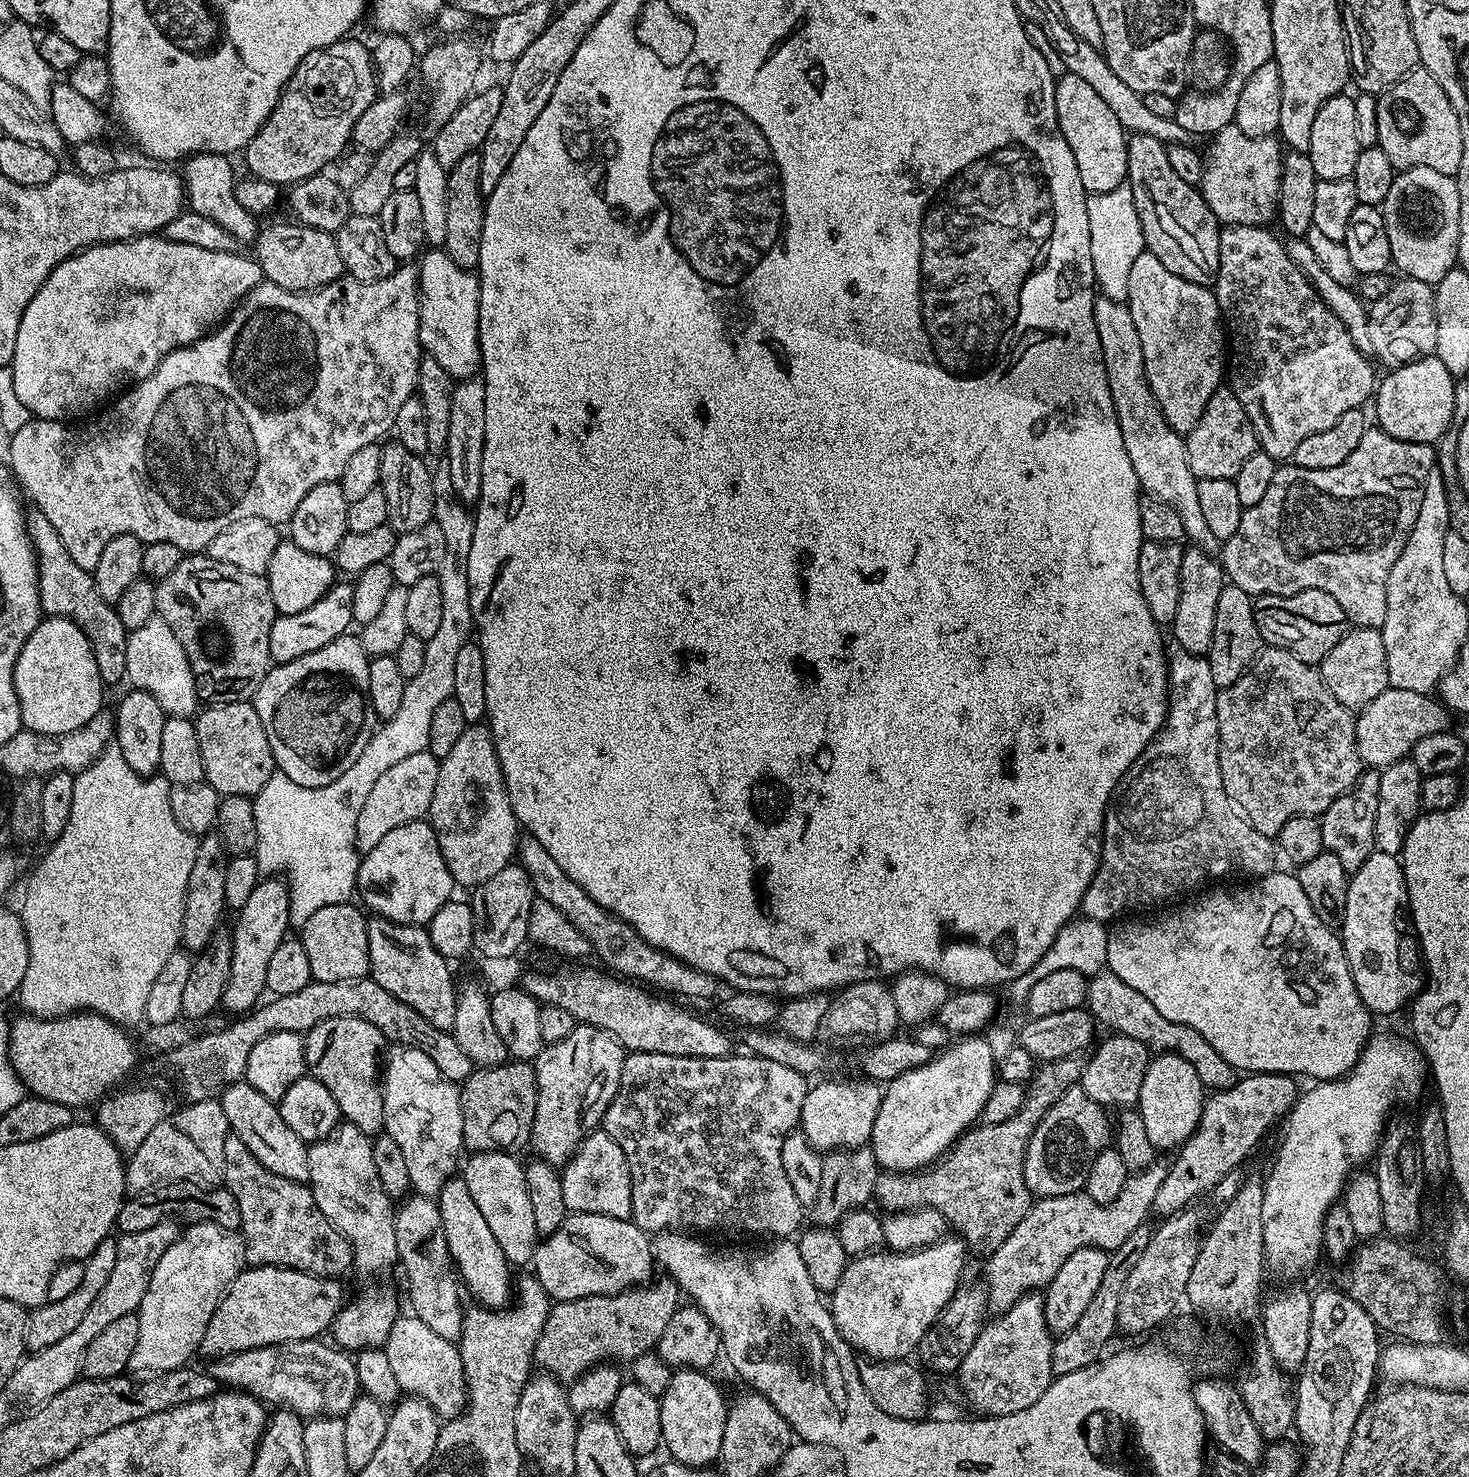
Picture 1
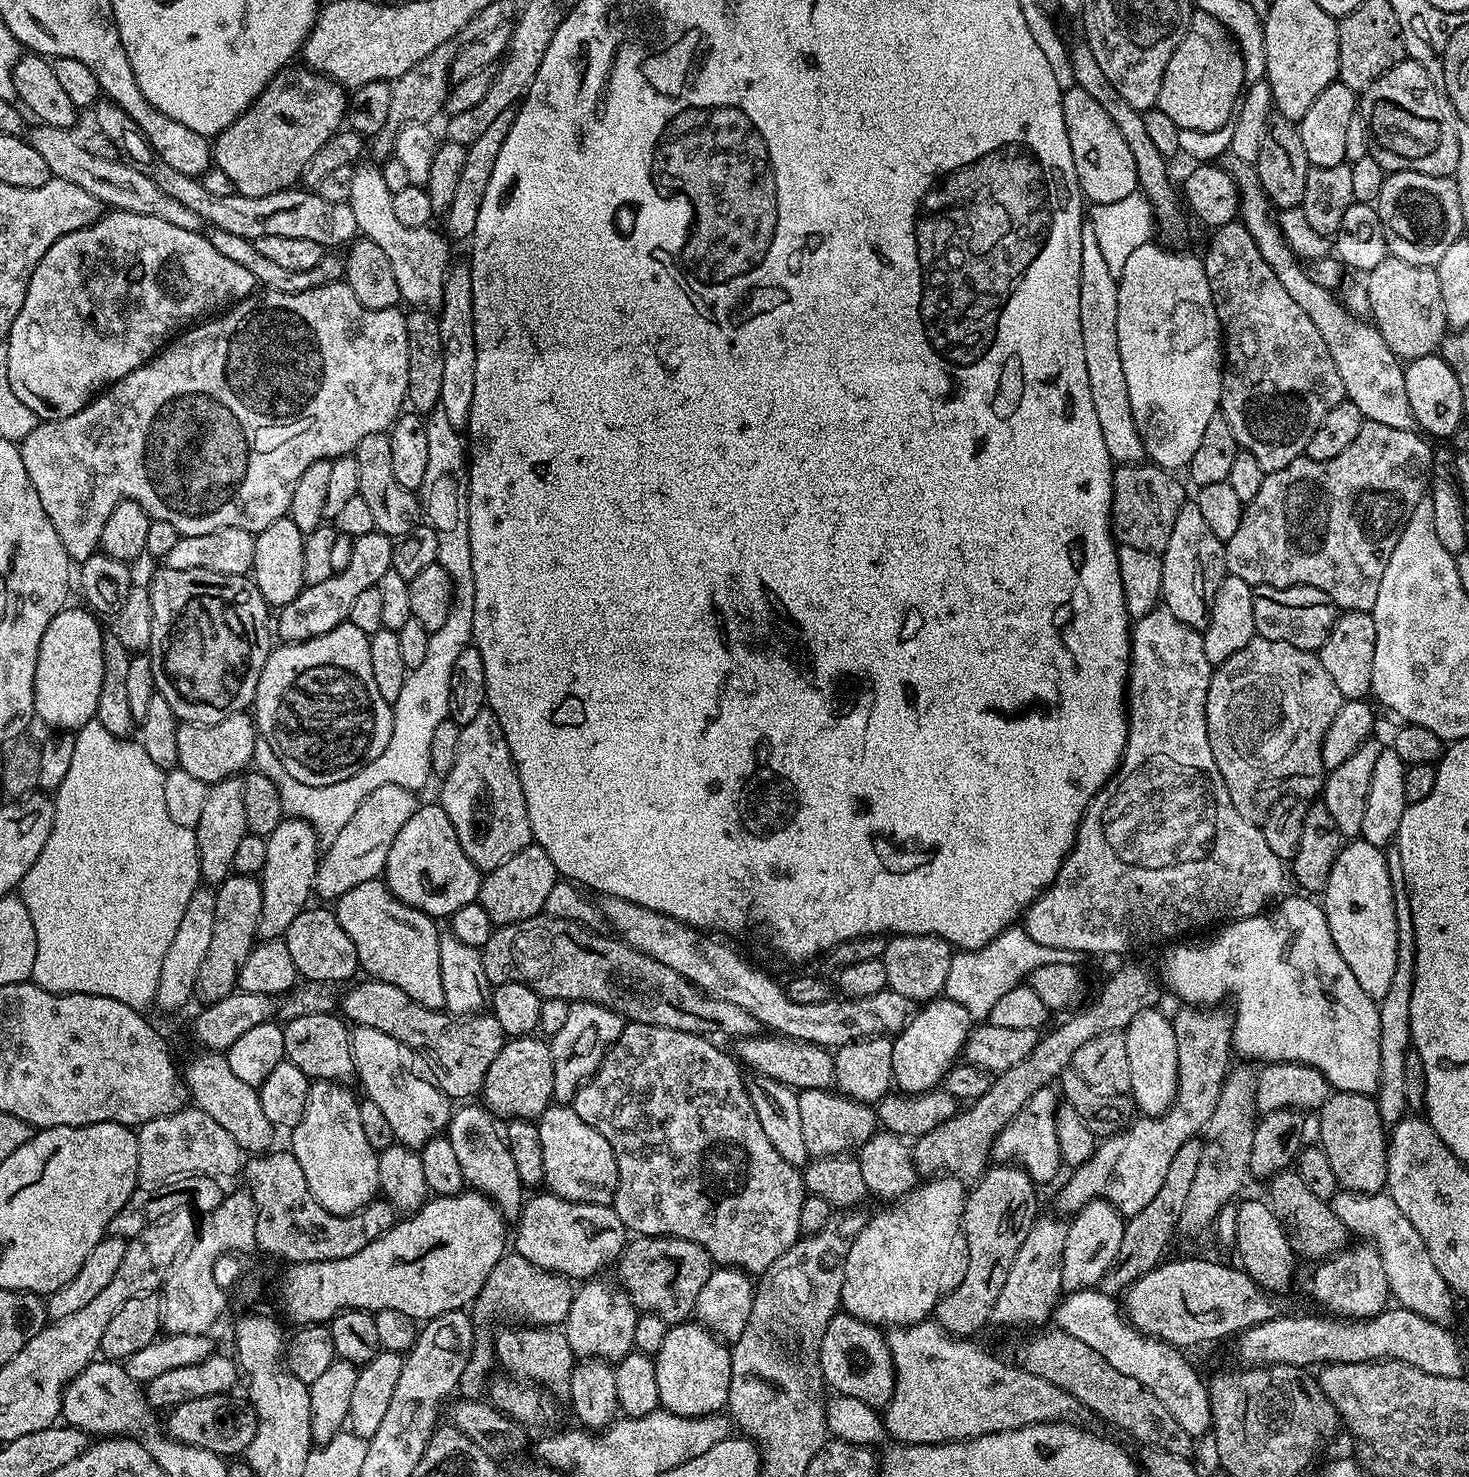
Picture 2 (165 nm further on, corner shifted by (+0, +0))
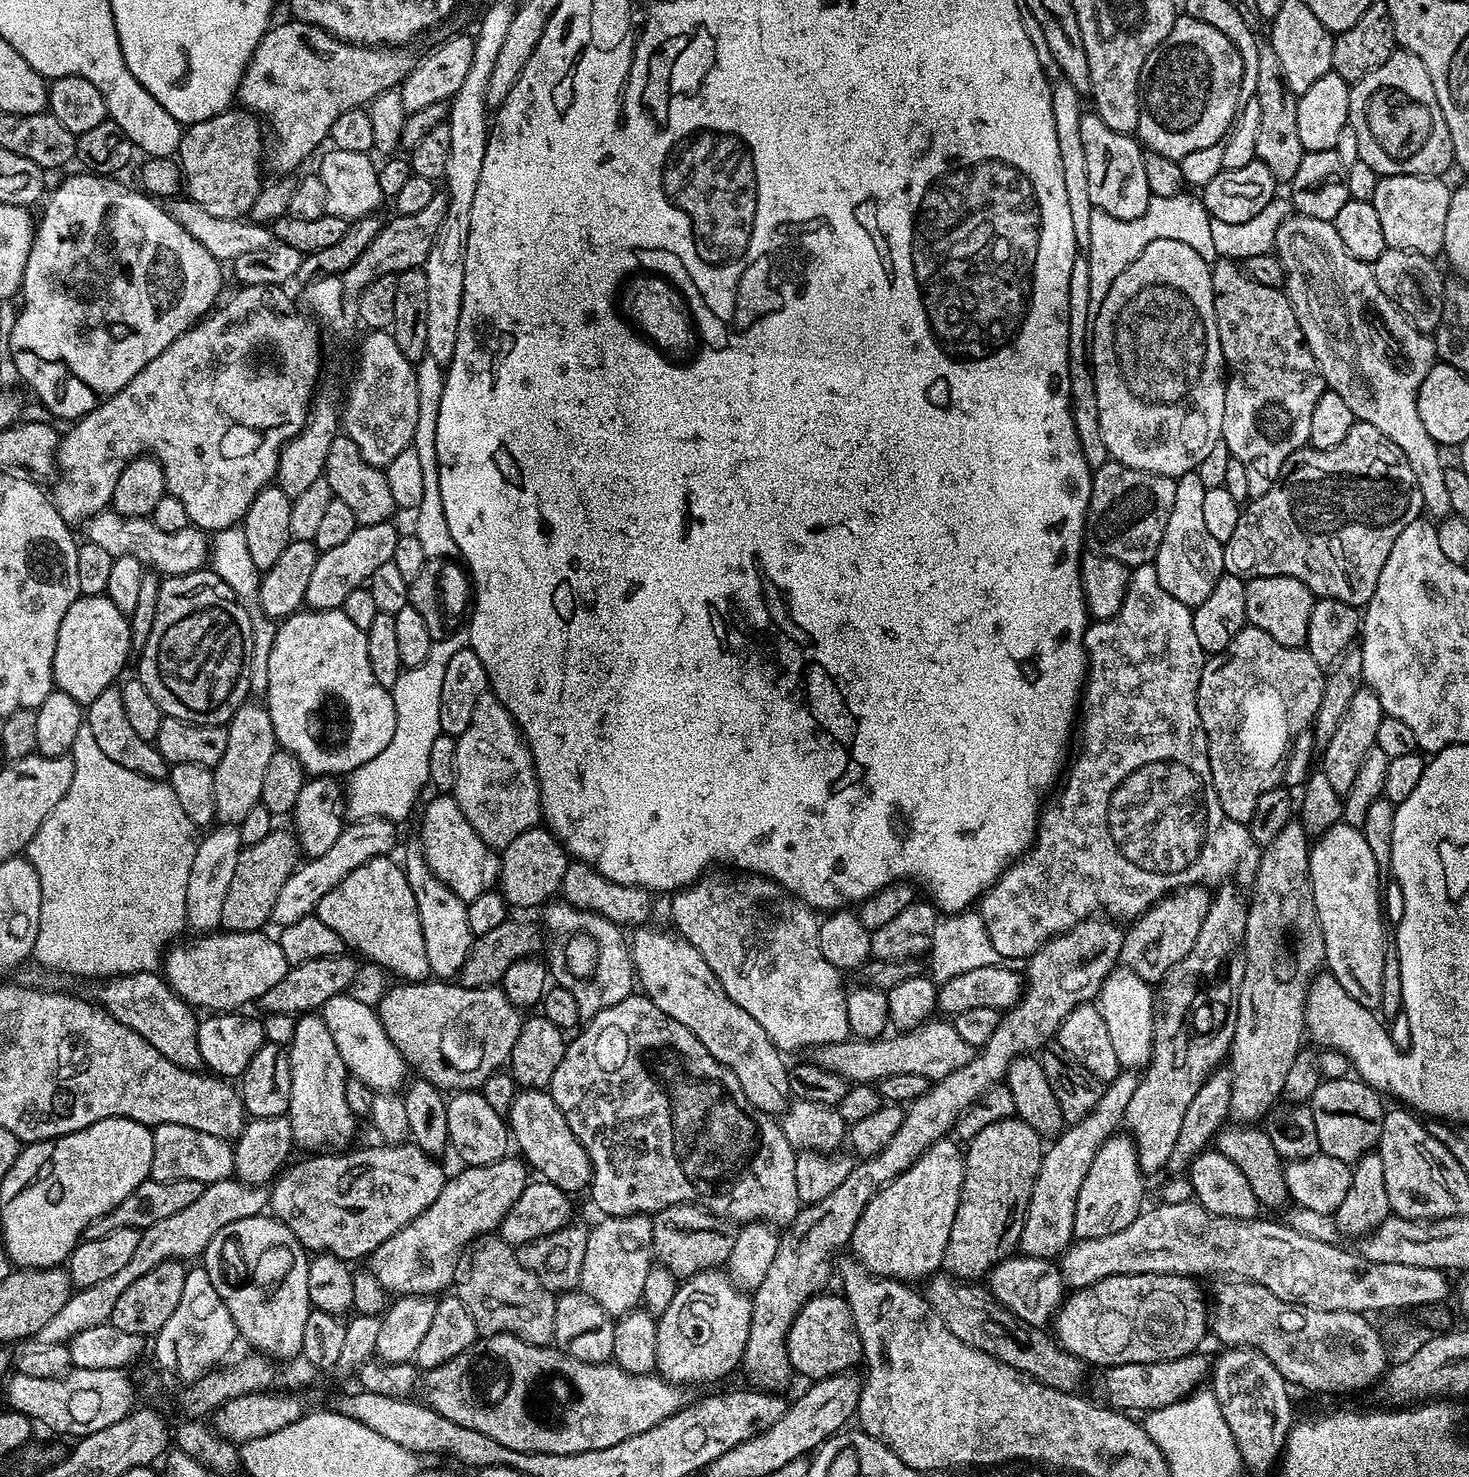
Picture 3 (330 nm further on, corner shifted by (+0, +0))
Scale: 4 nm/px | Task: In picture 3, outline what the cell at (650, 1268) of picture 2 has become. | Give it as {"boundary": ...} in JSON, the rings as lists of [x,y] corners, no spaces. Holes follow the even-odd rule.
{"boundary":[[[675,1204],[655,1213],[651,1219],[652,1250],[659,1267],[669,1268],[678,1278],[687,1278],[695,1272],[716,1270],[727,1265],[738,1231],[733,1221],[723,1220],[708,1209],[701,1208],[699,1204]]]}

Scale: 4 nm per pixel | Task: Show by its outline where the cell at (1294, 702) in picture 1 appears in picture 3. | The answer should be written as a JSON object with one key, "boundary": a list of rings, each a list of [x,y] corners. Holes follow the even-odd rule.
{"boundary":[[[1245,626],[1238,634],[1234,634],[1234,642],[1230,642],[1230,646],[1226,646],[1226,650],[1209,655],[1205,659],[1196,695],[1198,698],[1198,718],[1202,718],[1202,726],[1208,739],[1208,757],[1210,758],[1210,774],[1214,782],[1214,790],[1218,794],[1218,802],[1222,802],[1222,810],[1226,810],[1226,818],[1234,818],[1234,822],[1239,824],[1248,824],[1252,821],[1254,806],[1258,806],[1258,798],[1262,798],[1262,794],[1266,794],[1266,790],[1277,787],[1283,781],[1285,763],[1290,749],[1293,747],[1293,740],[1315,721],[1318,706],[1322,706],[1325,679],[1325,669],[1321,668],[1318,662],[1314,662],[1307,647],[1282,646],[1282,642],[1274,642],[1274,638],[1270,638],[1270,634],[1266,634],[1266,630],[1258,630],[1251,626]]]}

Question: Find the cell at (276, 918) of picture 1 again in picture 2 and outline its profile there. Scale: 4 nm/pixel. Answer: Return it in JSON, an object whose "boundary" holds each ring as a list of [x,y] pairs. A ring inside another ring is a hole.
{"boundary":[[[285,818],[281,820],[276,829],[266,838],[266,866],[258,877],[262,886],[262,914],[260,915],[260,940],[274,940],[283,937],[284,931],[298,918],[298,914],[309,907],[316,882],[316,866],[320,862],[322,845],[316,831],[305,820]]]}

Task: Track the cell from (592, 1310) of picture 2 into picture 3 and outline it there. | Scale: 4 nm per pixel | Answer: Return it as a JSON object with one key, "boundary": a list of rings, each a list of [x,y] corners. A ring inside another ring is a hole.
{"boundary":[[[628,1215],[603,1217],[589,1229],[586,1254],[582,1262],[579,1289],[596,1302],[612,1317],[619,1318],[633,1311],[642,1302],[643,1283],[652,1267],[653,1224],[649,1215]]]}

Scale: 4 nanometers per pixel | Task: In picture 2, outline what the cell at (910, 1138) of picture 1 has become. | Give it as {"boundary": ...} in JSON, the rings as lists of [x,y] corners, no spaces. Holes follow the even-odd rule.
{"boundary":[[[947,998],[927,1001],[917,1007],[912,1021],[892,1040],[892,1079],[901,1093],[931,1092],[961,1059],[964,1043],[972,1033],[974,1021],[970,1014]]]}

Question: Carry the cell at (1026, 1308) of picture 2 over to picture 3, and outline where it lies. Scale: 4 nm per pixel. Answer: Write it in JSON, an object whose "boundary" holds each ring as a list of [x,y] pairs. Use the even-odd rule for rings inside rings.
{"boundary":[[[1122,1070],[1118,1078],[1104,1084],[1104,1092],[1098,1098],[1098,1106],[1086,1114],[1076,1124],[1068,1124],[1059,1136],[1047,1145],[1040,1157],[1038,1178],[1030,1194],[1028,1209],[1024,1215],[1024,1225],[1018,1245],[1019,1251],[1034,1259],[1055,1261],[1072,1244],[1074,1237],[1074,1210],[1078,1206],[1078,1190],[1082,1190],[1082,1178],[1094,1162],[1094,1154],[1110,1137],[1117,1135],[1124,1124],[1126,1106],[1130,1106],[1130,1097],[1138,1090],[1141,1077],[1132,1070]]]}

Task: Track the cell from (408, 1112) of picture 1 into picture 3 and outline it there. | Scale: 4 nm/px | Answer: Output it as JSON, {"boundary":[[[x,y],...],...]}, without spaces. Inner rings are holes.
{"boundary":[[[345,994],[330,998],[330,1002],[324,1004],[322,1015],[334,1038],[334,1046],[338,1046],[338,1054],[342,1054],[342,1062],[351,1075],[366,1082],[366,1086],[370,1086],[376,1094],[396,1094],[405,1087],[404,1075],[409,1075],[410,1069],[404,1063],[404,1055],[394,1046],[394,1042],[390,1042],[375,1007],[356,1002],[349,994]]]}

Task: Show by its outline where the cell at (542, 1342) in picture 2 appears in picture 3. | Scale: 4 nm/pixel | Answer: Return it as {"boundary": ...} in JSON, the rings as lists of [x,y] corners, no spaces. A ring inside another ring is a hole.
{"boundary":[[[481,1238],[467,1249],[456,1265],[454,1294],[470,1310],[481,1337],[505,1332],[531,1344],[553,1343],[556,1296],[518,1262],[513,1245],[499,1238]]]}

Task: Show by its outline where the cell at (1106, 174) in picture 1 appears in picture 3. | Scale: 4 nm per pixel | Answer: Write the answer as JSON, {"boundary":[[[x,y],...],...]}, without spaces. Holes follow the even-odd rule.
{"boundary":[[[1086,114],[1082,118],[1082,147],[1086,153],[1086,179],[1090,181],[1093,208],[1110,214],[1110,218],[1142,218],[1153,195],[1150,186],[1146,186],[1145,153],[1141,145],[1129,133],[1110,130],[1102,118]]]}

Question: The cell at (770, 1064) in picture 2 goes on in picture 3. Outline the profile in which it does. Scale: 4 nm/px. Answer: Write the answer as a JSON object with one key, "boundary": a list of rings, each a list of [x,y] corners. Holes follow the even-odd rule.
{"boundary":[[[929,1019],[916,1028],[909,1028],[899,1034],[885,1035],[875,1040],[849,1038],[842,1042],[827,1044],[815,1049],[814,1063],[846,1078],[853,1085],[875,1085],[880,1079],[896,1074],[918,1074],[931,1082],[954,1074],[961,1066],[966,1066],[976,1057],[977,1049],[970,1042],[959,1037],[955,1023]]]}

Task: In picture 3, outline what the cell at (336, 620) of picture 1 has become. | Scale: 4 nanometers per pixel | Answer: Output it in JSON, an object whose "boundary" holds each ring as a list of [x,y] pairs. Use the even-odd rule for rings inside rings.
{"boundary":[[[378,522],[374,526],[359,525],[347,542],[320,552],[314,562],[314,571],[310,574],[310,583],[306,585],[304,604],[314,612],[331,608],[343,609],[346,597],[353,590],[365,587],[378,566],[392,563],[394,546],[398,546],[401,535],[394,525],[392,522]]]}

